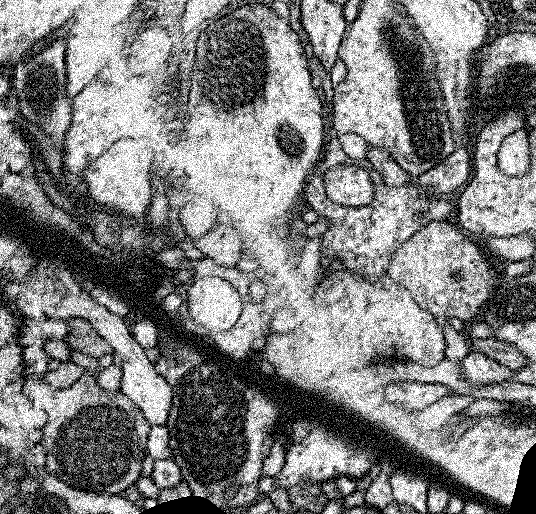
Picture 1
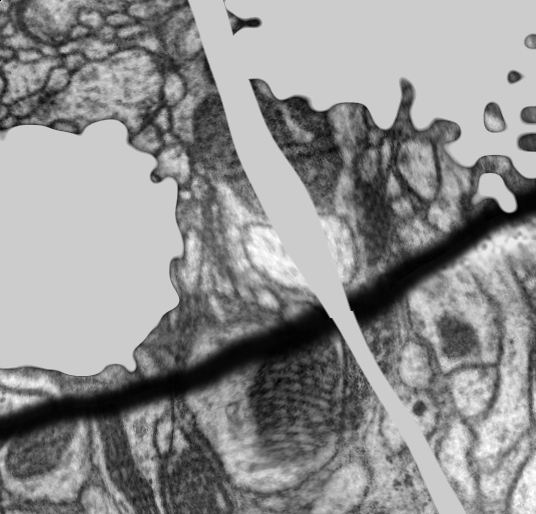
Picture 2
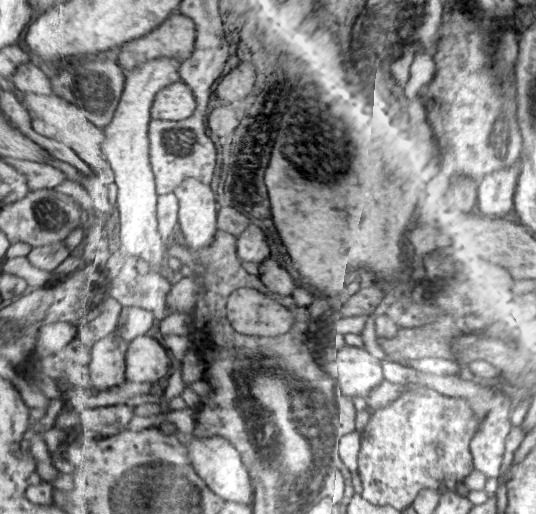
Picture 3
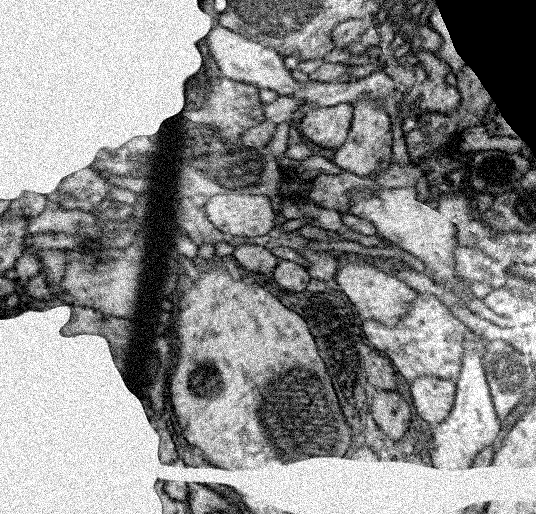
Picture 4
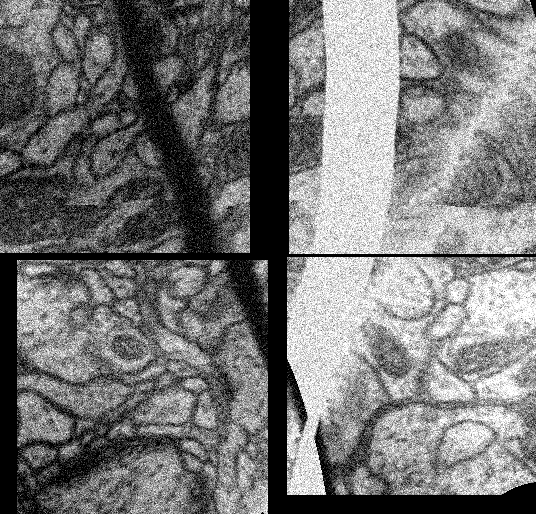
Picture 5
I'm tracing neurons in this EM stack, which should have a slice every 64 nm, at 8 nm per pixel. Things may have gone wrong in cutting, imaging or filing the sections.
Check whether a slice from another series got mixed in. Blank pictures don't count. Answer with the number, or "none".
none

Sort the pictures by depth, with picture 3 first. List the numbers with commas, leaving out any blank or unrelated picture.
3, 2, 4, 1, 5

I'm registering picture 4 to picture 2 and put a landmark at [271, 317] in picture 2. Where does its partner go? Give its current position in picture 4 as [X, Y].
[226, 257]

